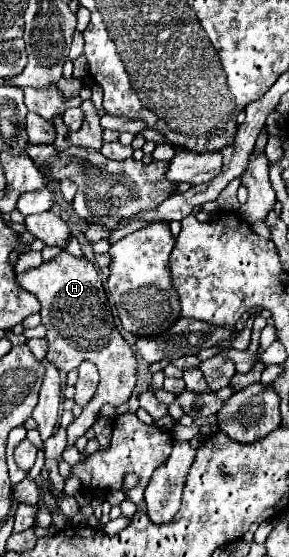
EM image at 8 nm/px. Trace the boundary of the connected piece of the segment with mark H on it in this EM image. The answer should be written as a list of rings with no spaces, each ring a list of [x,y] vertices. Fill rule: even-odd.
[[[60,253],[54,261],[40,265],[38,269],[30,269],[18,275],[18,285],[26,291],[34,293],[42,305],[42,323],[46,325],[48,339],[48,361],[54,363],[60,371],[70,371],[82,363],[82,359],[92,361],[100,371],[100,385],[94,399],[84,407],[82,415],[68,425],[68,445],[74,445],[82,433],[86,433],[94,415],[104,403],[120,407],[126,403],[136,387],[136,355],[130,349],[128,341],[118,333],[108,297],[102,289],[100,275],[96,267],[86,259],[78,259],[70,253]]]

